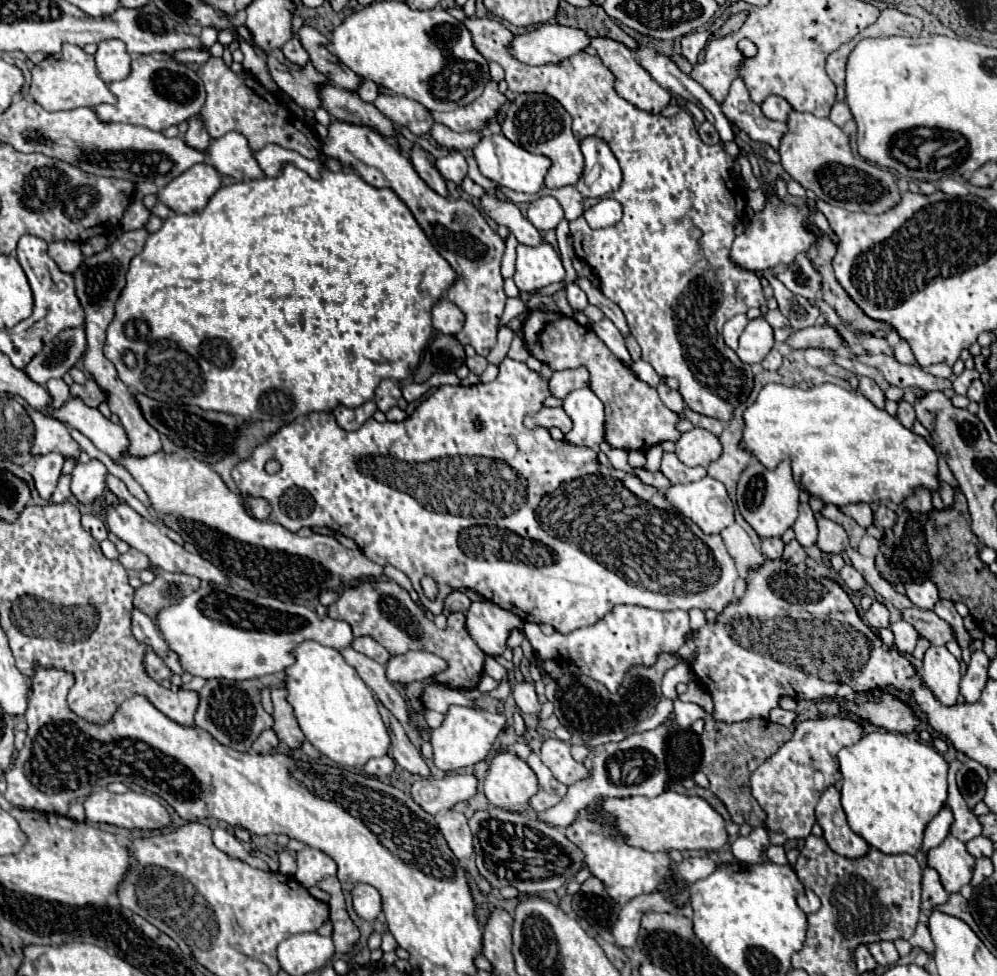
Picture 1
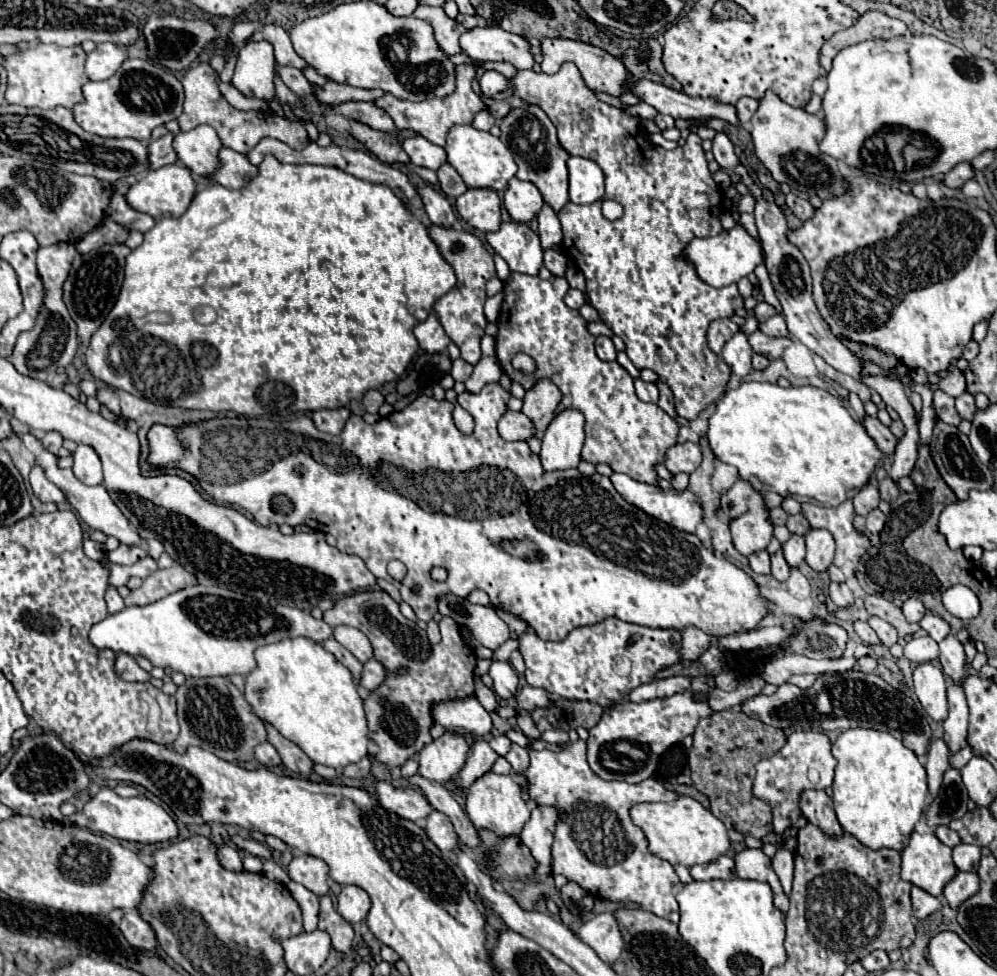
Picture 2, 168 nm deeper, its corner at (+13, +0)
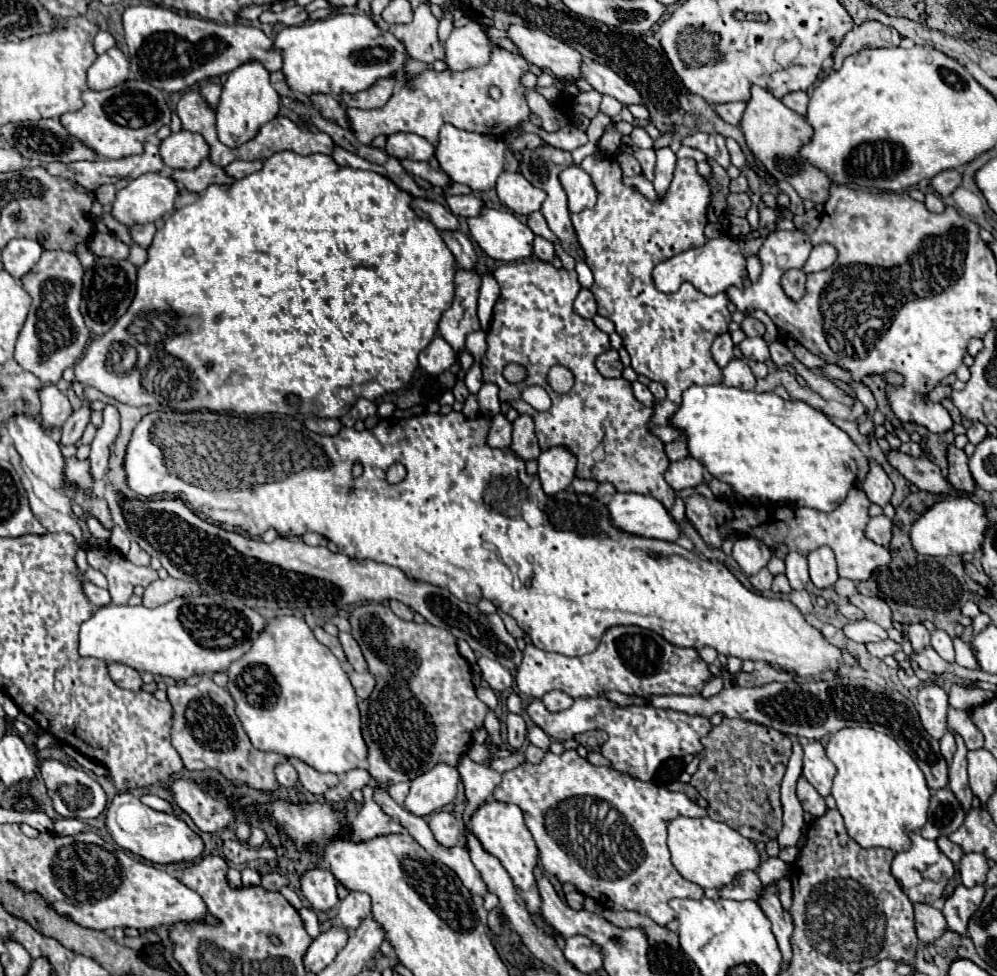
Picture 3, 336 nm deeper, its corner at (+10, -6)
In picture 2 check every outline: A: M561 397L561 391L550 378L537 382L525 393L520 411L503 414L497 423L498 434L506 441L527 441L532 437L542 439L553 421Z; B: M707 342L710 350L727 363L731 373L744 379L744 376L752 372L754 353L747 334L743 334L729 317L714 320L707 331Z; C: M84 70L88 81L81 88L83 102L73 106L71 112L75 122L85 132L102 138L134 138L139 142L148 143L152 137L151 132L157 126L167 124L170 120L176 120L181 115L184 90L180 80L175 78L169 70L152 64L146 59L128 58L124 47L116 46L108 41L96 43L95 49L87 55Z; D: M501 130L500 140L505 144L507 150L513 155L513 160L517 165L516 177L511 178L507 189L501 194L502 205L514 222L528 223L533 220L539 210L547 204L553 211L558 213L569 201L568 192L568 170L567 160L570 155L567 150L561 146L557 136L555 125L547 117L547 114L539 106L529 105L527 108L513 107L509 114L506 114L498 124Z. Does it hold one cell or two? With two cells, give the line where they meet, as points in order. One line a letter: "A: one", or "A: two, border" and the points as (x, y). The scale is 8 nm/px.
A: two, border (520, 411), (530, 419), (534, 426), (534, 436)
B: two, border (740, 331), (737, 331), (722, 346), (720, 355)
C: two, border (127, 56), (113, 75), (102, 80), (88, 80)
D: two, border (516, 177), (530, 181), (540, 193), (544, 203)

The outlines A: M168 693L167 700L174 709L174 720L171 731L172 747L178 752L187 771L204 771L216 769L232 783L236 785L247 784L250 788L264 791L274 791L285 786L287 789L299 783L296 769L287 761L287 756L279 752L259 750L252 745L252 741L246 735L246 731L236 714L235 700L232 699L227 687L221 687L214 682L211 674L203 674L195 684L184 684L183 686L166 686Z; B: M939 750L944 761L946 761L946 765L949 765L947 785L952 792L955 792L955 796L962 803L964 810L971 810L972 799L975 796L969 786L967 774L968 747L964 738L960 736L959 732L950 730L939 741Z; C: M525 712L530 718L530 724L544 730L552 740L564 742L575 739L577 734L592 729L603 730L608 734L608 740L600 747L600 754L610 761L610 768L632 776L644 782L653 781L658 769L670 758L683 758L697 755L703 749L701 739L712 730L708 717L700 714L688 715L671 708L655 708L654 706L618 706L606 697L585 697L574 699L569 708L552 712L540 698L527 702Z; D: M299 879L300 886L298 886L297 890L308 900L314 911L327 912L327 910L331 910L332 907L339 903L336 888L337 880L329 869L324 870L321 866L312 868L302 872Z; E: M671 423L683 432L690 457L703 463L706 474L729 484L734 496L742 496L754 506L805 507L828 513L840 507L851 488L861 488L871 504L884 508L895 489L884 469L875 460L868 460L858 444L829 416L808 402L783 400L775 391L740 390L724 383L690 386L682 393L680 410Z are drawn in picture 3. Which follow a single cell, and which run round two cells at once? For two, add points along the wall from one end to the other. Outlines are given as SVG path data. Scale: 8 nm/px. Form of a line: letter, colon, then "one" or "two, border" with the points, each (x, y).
A: two, border (286, 761), (278, 763), (273, 768), (275, 780), (279, 785)
B: two, border (950, 730), (955, 741), (955, 751), (952, 761), (948, 764)
C: one
D: one
E: two, border (869, 460), (869, 469), (861, 487)

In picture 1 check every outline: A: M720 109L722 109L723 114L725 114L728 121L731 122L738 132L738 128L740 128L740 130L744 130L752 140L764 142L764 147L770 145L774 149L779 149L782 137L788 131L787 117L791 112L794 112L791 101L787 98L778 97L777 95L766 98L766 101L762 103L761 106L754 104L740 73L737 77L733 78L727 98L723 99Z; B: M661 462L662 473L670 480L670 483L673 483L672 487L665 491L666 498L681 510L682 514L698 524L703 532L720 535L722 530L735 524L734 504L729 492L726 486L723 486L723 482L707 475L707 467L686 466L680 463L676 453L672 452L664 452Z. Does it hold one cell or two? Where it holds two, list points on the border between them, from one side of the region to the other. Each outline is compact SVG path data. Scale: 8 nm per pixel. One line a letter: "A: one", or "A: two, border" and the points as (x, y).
A: two, border (761, 106), (761, 111), (770, 119), (786, 122)
B: two, border (707, 475), (694, 481), (678, 482), (673, 485)

